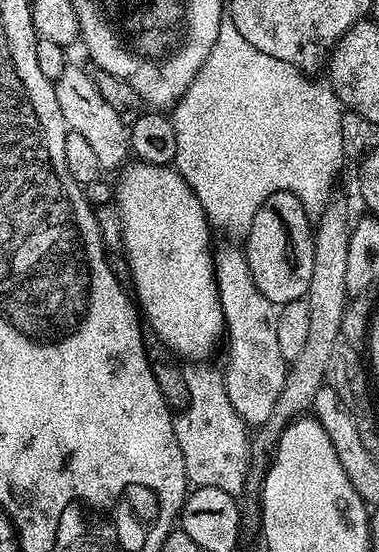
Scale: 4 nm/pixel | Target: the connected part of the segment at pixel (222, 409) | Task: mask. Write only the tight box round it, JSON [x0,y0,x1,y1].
[173,362,251,497]

